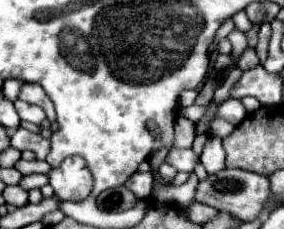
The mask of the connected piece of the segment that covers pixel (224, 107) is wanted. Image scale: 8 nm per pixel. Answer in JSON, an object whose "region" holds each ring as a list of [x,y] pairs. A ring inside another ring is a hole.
{"region":[[[229,99],[219,107],[216,117],[227,118],[230,123],[237,126],[247,117],[247,111],[241,100]]]}

